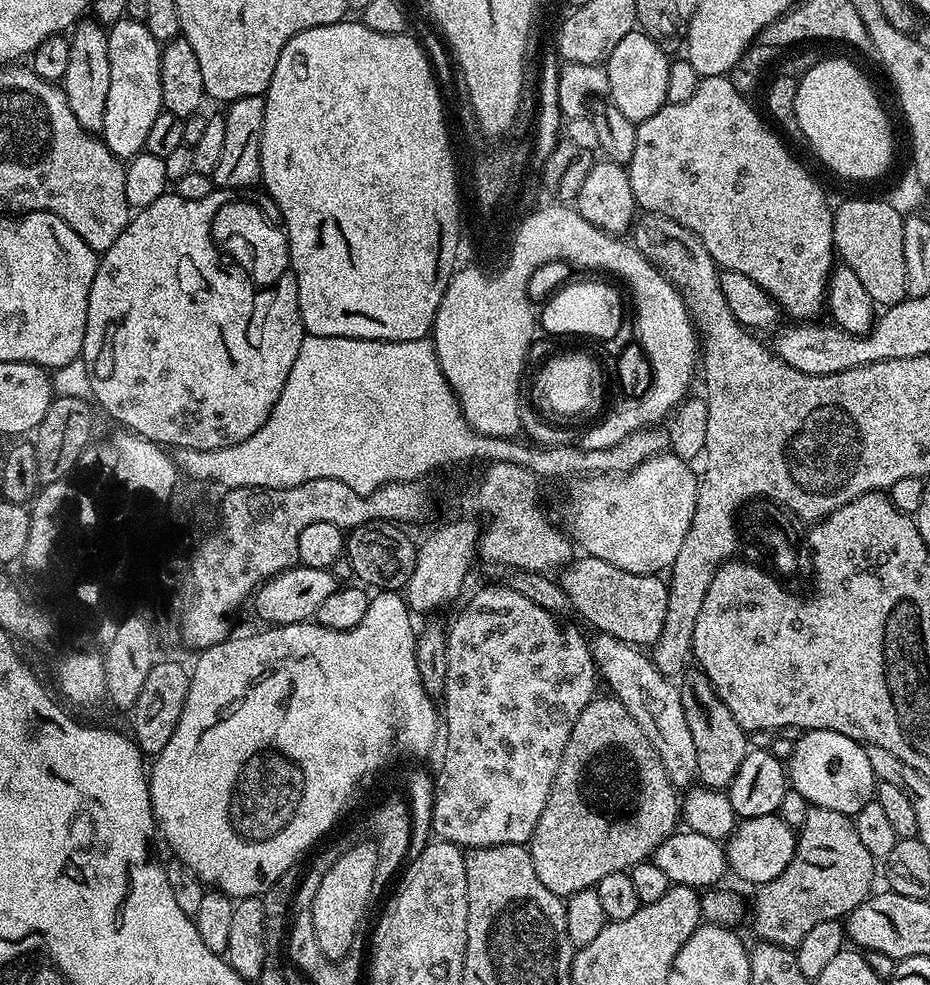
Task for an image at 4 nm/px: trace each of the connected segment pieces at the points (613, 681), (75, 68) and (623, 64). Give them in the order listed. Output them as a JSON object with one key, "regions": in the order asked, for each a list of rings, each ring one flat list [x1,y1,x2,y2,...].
{"regions":[[[597,633,595,638,590,647,599,677,613,691,613,697,626,706,626,710,646,731,646,736,662,758,672,784,677,788,689,787,697,779,697,750,682,707,681,687,671,677,662,674,651,657,641,653,641,649,604,633]],[[85,19,71,29,68,45,70,63,66,65,66,74,62,81,66,102,70,110,74,110,74,118,78,118,78,126,93,134,103,133,106,94,110,94,110,50,107,31,95,19]],[[634,30,630,34,626,34,626,37,618,42,618,46,614,48,607,58,606,70,611,84,608,95,610,102,618,106,618,110,626,115,626,118,630,118,636,123,644,121,667,103,665,96,671,61,664,52,665,49,657,44,655,40,649,38,644,32]]]}

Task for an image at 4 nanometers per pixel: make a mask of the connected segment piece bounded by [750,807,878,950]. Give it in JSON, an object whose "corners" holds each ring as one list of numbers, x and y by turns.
{"corners":[[809,807,805,822,798,828,794,858,790,858,790,866,778,874,770,882,759,885,755,889,756,901,750,904,750,920,752,916,752,932,757,941,766,944,777,944,783,948,795,950,806,938,806,933,818,922,830,922,847,917,873,891,872,879,878,876,877,861,866,850,865,844,858,839,858,830,853,817,842,814,838,810]]}

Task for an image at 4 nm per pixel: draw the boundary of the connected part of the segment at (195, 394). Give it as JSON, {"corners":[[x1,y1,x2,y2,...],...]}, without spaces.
{"corners":[[213,190,206,198,187,200,175,194,165,194,158,202,150,202,150,206,139,209,129,219,126,230,118,234,118,242,110,246,100,257,94,274,94,282,90,286,90,298,86,310,86,334,84,335,84,351,82,359,86,362,92,387,91,399,108,416,117,420,121,429,134,432,136,435,154,441,155,444,174,448,193,448,194,450,218,450,226,446,234,446,238,442,246,442,270,418,278,398,282,394,282,386,286,386,286,378,290,378,290,370,294,366,294,358,298,358,298,346,302,346,306,335,302,314,298,306,298,282,296,277,285,274,271,288,257,287,243,271,227,272,220,265,221,253,212,239,212,223,214,214,230,199,224,190]]}

